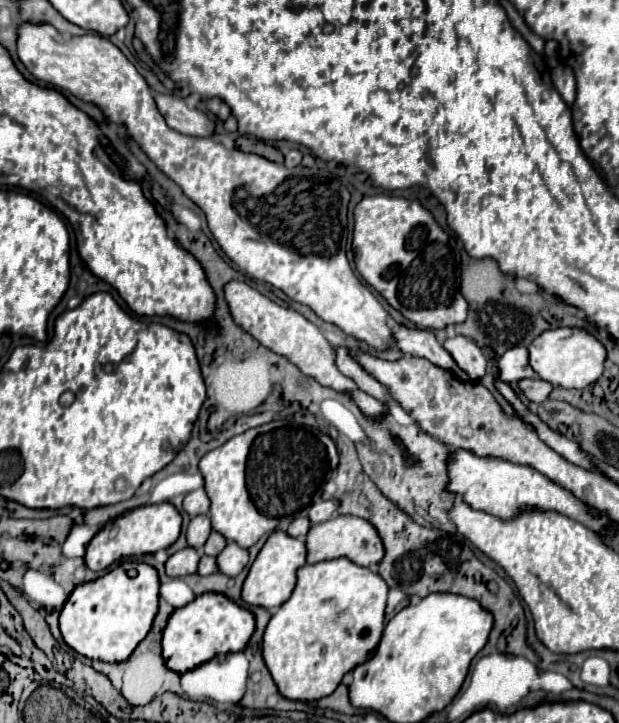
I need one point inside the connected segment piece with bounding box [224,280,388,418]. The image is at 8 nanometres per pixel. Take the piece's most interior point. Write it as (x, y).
(283, 330)

